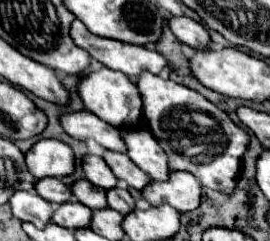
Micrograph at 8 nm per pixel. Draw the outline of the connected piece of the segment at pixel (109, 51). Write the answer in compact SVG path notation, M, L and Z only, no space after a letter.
M81 20L73 22L71 38L79 48L87 50L97 62L111 70L119 70L127 76L139 76L141 72L159 74L163 68L171 70L171 64L157 50L95 36L85 28L85 24L81 24Z

